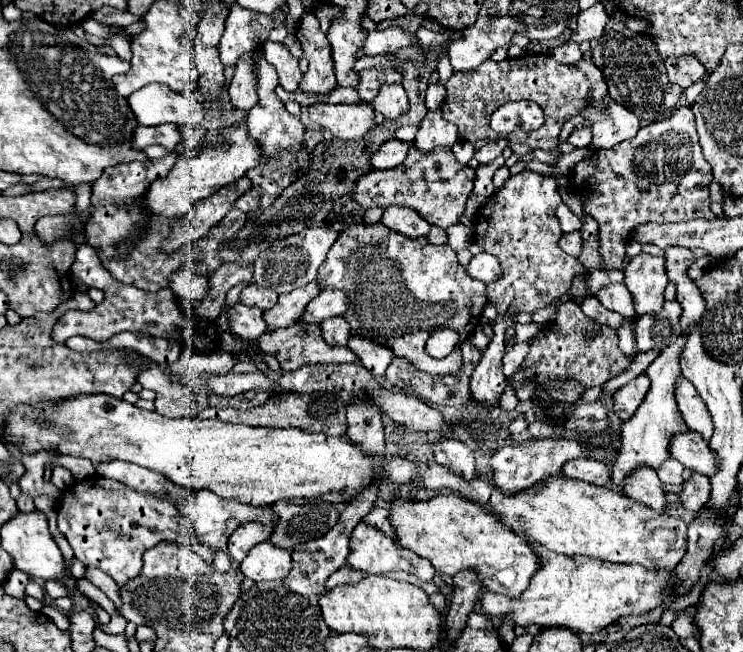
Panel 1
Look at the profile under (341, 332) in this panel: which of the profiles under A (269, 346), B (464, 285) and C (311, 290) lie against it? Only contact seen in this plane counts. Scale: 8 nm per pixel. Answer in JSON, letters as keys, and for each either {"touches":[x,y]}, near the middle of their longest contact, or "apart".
{"A":{"touches":[326,341]},"B":{"touches":[348,323]},"C":"apart"}

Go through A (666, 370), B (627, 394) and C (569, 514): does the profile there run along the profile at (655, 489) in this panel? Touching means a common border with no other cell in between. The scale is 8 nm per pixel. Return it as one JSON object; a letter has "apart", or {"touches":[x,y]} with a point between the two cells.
{"A":{"touches":[634,470]},"B":"apart","C":{"touches":[641,503]}}

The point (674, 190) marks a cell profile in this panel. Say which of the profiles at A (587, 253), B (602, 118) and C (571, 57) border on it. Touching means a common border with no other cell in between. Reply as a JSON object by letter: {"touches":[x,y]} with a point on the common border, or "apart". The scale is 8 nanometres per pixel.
{"A":{"touches":[597,237]},"B":{"touches":[620,142]},"C":"apart"}

